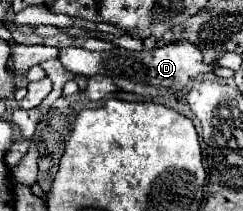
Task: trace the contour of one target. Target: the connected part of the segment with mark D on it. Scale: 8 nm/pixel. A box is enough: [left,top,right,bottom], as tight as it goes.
[58,40,210,96]

